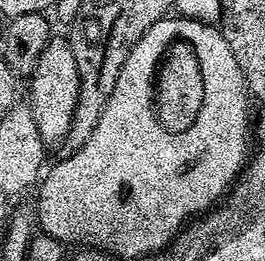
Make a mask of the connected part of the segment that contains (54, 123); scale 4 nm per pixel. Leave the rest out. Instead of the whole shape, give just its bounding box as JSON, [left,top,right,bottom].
[29,38,79,146]

